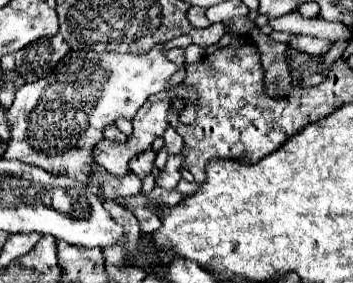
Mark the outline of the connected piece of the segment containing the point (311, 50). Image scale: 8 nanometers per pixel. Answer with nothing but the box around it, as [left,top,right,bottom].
[288,35,332,56]

